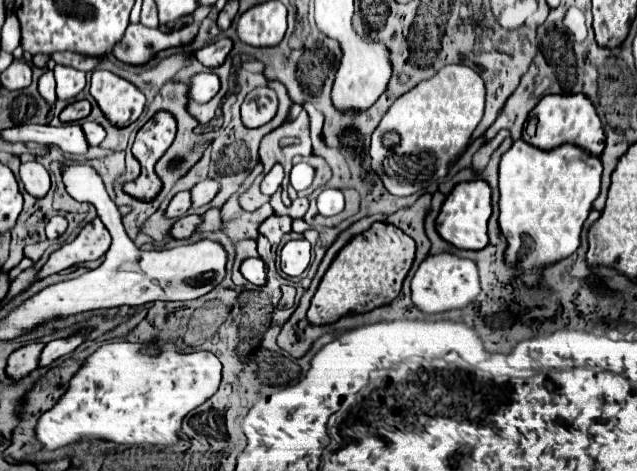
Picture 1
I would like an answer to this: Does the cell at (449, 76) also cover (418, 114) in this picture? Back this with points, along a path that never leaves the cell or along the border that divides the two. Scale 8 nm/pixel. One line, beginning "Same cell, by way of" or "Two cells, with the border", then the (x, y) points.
Same cell, by way of (422, 119)

